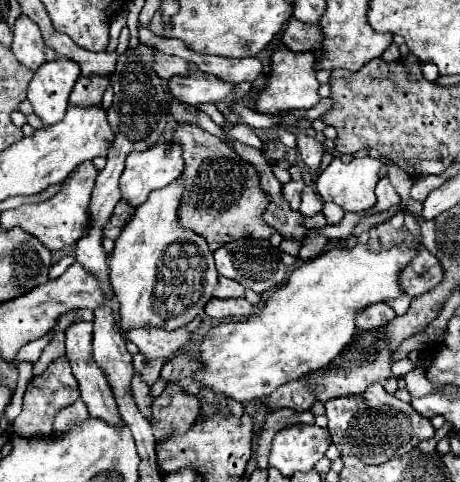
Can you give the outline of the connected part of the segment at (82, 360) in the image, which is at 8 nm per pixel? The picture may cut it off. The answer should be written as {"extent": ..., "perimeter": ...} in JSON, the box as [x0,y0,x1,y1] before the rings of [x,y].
{"extent":[66,321,120,425],"perimeter":[[[78,321],[78,323],[72,323],[68,329],[66,329],[66,357],[70,359],[70,365],[72,365],[72,373],[74,377],[78,379],[78,385],[80,385],[80,397],[84,399],[84,403],[88,405],[88,413],[96,419],[102,419],[110,425],[118,425],[120,421],[120,413],[118,413],[118,407],[116,407],[116,399],[114,399],[114,393],[110,389],[110,383],[106,379],[106,373],[98,367],[98,363],[94,361],[92,357],[92,323],[88,321]]]}

